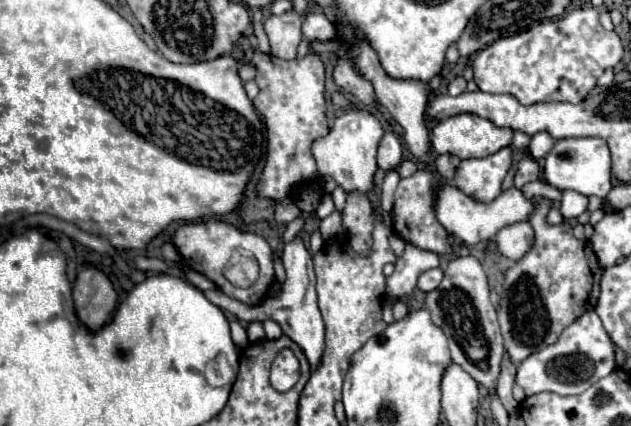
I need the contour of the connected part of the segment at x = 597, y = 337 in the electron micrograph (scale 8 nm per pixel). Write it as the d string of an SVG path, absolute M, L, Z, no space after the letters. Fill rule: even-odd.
M587 311L561 333L557 343L535 351L523 363L519 363L515 383L523 387L527 397L543 391L553 391L559 395L579 395L599 379L607 377L615 367L615 345L607 337L599 315L595 311Z

